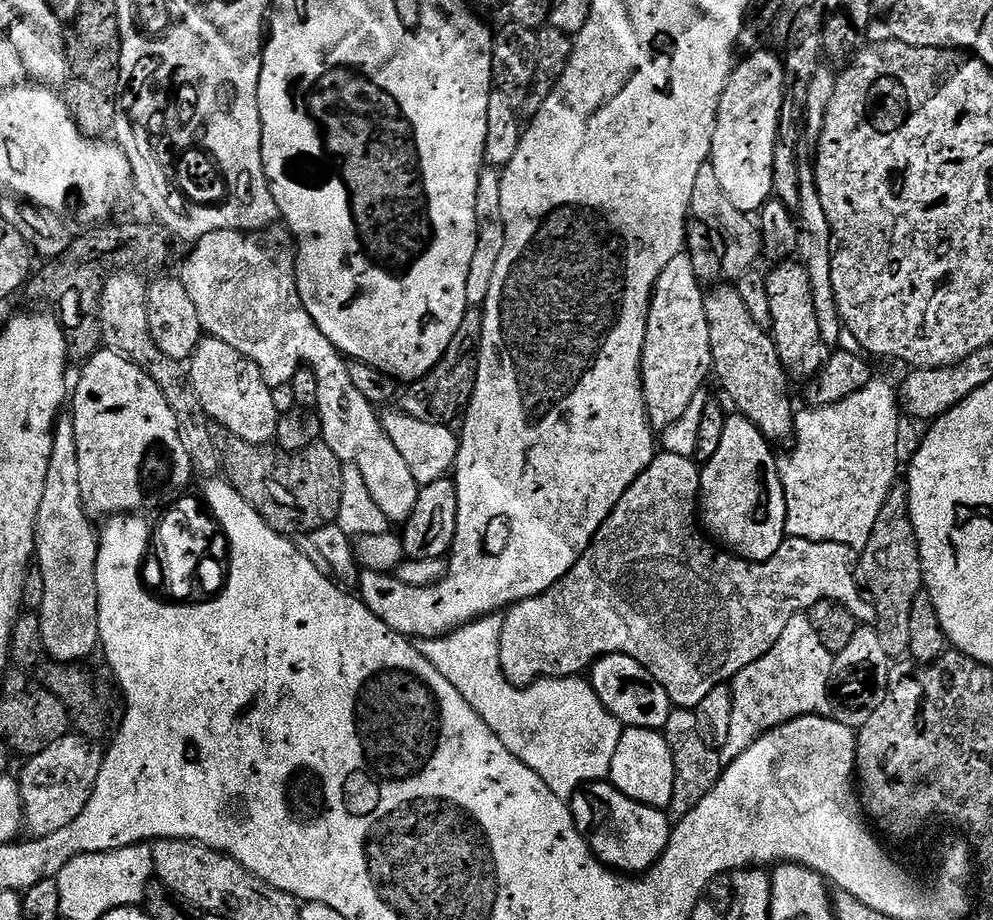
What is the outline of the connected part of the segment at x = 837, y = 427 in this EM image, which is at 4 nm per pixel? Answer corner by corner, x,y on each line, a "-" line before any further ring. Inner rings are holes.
872,378
842,402
812,406
807,410
809,412
801,412
800,410
795,413
794,443
796,442
796,445
793,446
792,453
785,460
781,459
778,464
780,469
780,492
784,497
784,511
786,512
786,533
791,538
802,538
814,542
863,546
866,542
870,542
870,530
874,530
878,510
882,510
893,484
897,483
898,480
896,471
900,468
900,416
902,417
902,412
898,407
897,389
895,387
892,389
884,380

